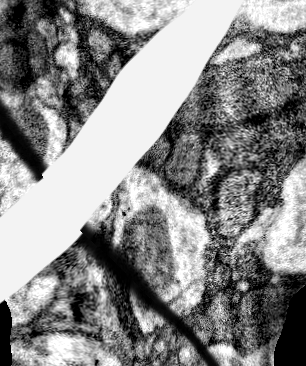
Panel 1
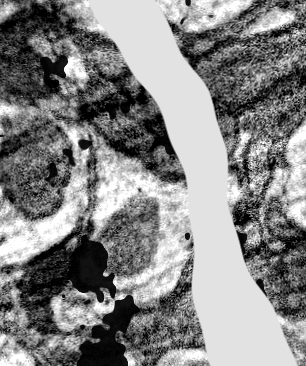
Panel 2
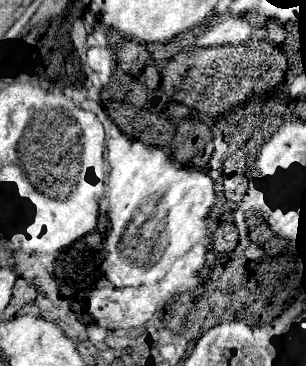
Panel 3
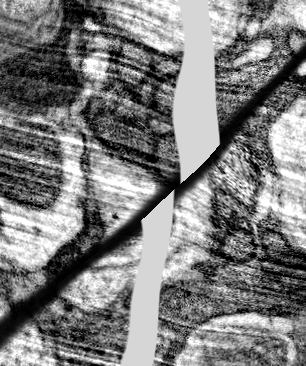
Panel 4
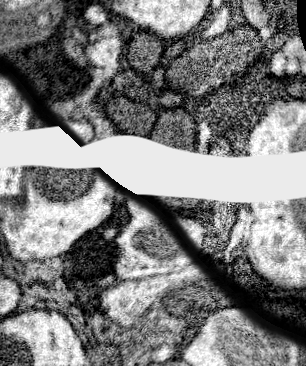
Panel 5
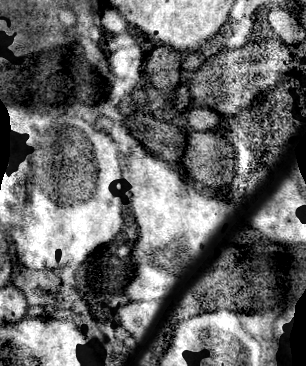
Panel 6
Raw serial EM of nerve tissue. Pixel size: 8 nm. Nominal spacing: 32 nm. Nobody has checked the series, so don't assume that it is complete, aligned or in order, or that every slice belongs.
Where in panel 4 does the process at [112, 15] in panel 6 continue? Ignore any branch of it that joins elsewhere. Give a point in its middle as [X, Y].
[92, 26]

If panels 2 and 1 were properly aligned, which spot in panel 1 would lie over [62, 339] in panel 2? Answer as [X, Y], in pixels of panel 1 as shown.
[145, 343]

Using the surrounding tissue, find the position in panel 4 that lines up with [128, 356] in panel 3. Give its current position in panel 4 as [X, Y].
[87, 337]

